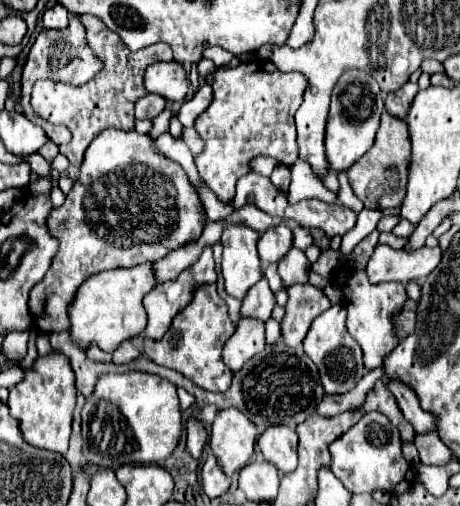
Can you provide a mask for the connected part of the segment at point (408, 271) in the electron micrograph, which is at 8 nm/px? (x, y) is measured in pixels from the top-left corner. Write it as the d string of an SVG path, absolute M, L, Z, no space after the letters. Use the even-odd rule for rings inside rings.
M378 245L374 249L374 255L370 257L366 275L368 275L370 283L382 283L382 281L408 283L412 279L426 277L430 271L434 271L434 267L438 263L434 263L432 259L436 259L436 255L442 257L440 247L434 247L430 251L428 251L428 247L422 247L422 253L420 253L420 249L408 253L404 249L396 251L388 245ZM420 255L422 255L422 259L426 259L422 263L424 269L420 269Z

